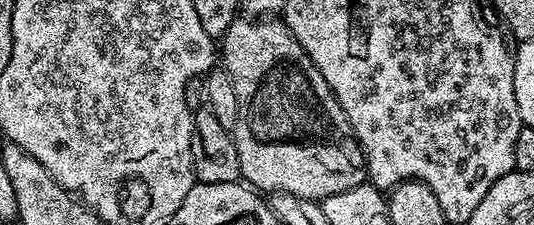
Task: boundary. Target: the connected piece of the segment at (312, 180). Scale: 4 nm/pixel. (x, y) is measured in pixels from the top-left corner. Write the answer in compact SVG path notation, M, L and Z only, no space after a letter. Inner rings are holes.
M276 17L236 18L230 25L230 29L226 29L226 33L222 36L222 67L228 72L230 81L234 81L234 93L238 93L238 121L234 128L234 138L238 149L240 174L245 184L251 185L260 193L279 193L323 201L326 197L334 197L334 193L346 193L346 189L354 189L359 183L365 182L364 150L352 133L352 126L346 113L338 105L330 85L326 85L326 77L322 77L322 73L318 73L318 69L314 65L314 61L310 61L306 49L302 49L299 41L288 32L288 26L283 21Z

